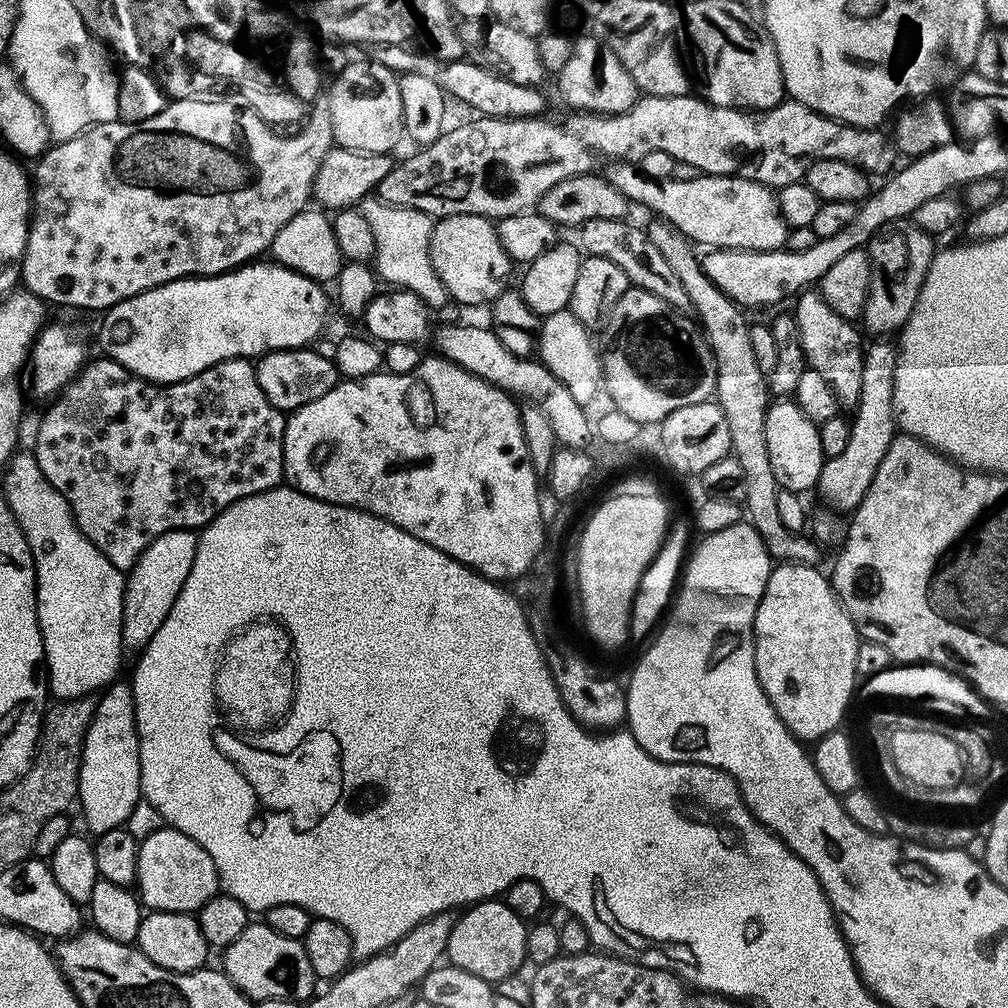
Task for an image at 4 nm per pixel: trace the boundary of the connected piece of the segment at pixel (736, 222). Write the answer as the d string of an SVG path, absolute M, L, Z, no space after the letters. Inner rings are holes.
M613 160L605 163L602 170L603 179L614 186L614 190L621 192L633 205L641 204L649 208L659 219L668 221L669 224L681 232L693 245L701 246L708 250L717 248L737 248L750 252L775 252L783 249L784 232L786 225L780 212L776 209L776 198L773 189L766 184L759 184L741 176L710 176L707 174L692 174L689 180L651 180L644 175L635 163L626 160Z

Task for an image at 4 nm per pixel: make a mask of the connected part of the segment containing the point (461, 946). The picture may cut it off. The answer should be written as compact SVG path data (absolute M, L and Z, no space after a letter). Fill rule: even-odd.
M493 898L482 900L465 907L457 915L454 930L450 930L446 956L457 968L466 970L470 974L478 974L478 978L482 978L483 980L499 982L511 977L517 971L515 968L520 963L522 965L525 963L527 933L528 928L526 927L525 921L521 920L518 914L514 914L514 910L510 910L510 906L506 906L503 899Z

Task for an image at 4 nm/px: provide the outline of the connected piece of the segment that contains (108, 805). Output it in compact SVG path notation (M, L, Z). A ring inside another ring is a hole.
M113 682L99 693L94 718L90 722L90 730L86 730L86 742L82 750L80 763L80 791L78 793L78 808L84 811L84 824L92 834L109 832L115 828L127 825L130 810L142 798L140 791L140 739L136 729L136 707L131 683Z

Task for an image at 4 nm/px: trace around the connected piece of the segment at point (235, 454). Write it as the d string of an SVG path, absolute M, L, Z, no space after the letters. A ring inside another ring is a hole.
M89 359L84 367L76 373L75 378L64 385L59 395L53 399L57 400L49 406L48 413L41 418L40 425L36 428L34 455L38 466L42 470L42 474L46 474L50 486L54 486L54 490L58 490L66 498L66 502L72 511L72 517L76 520L77 526L82 530L82 534L86 534L86 538L90 538L90 542L94 542L94 546L98 546L98 550L102 554L106 554L106 558L115 568L131 570L136 564L136 559L144 553L146 546L150 546L150 542L154 542L154 538L158 538L167 532L203 529L215 519L218 510L229 508L232 504L247 496L253 496L259 492L275 488L284 480L284 426L286 416L279 408L273 406L266 398L266 394L262 394L262 386L258 386L256 370L251 359L223 360L206 370L202 370L198 374L194 374L190 378L179 380L176 384L165 384L157 387L155 390L149 381L144 380L141 376L133 376L132 372L123 368L117 360L99 359ZM150 398L164 398L164 404L158 406L160 408L160 412L158 412L160 416L156 416L156 404L152 404L154 400ZM164 416L166 418L172 416L174 418L174 426L178 426L178 430L174 430L176 434L170 432L168 446L166 446ZM200 418L208 418L208 426L210 426L208 434L210 436L218 436L218 438L202 438L204 430L198 430L200 424L190 424L190 420L200 420Z

